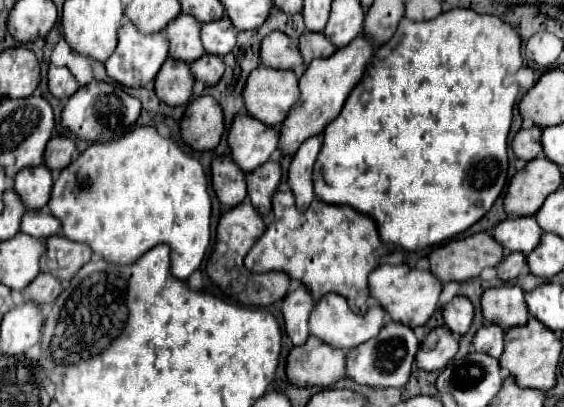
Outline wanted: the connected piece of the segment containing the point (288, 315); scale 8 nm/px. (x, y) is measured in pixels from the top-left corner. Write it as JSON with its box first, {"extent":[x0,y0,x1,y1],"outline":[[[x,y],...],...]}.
{"extent":[283,284,315,346],"outline":[[[299,284],[293,292],[289,292],[283,300],[283,318],[285,332],[291,338],[293,346],[303,346],[309,338],[309,318],[315,308],[315,298],[309,288]]]}

